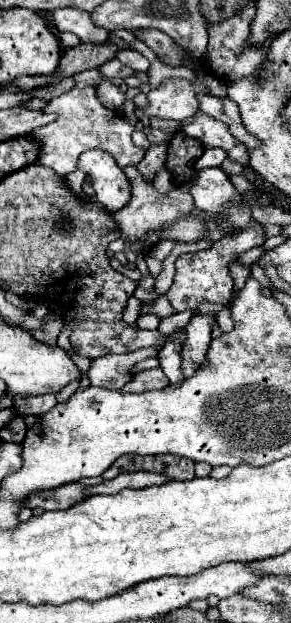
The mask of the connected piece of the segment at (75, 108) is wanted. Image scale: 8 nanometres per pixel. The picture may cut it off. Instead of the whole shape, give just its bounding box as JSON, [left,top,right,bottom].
[32,82,144,176]

